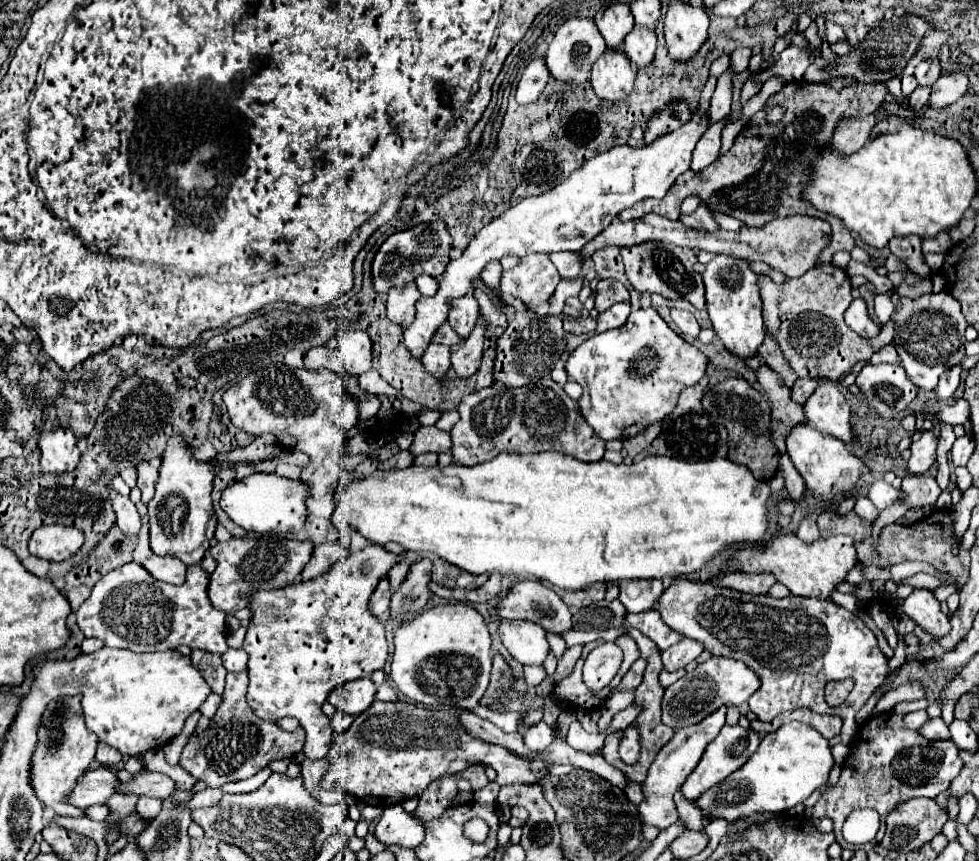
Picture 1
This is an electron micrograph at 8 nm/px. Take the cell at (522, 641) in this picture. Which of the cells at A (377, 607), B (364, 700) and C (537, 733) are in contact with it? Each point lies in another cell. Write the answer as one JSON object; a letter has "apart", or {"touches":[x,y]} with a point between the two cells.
{"A":"apart","B":"apart","C":"apart"}

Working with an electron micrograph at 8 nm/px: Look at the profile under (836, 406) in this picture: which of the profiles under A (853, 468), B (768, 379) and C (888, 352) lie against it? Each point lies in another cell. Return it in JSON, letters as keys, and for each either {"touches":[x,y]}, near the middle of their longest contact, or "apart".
{"A":{"touches":[825,433]},"B":{"touches":[803,413]},"C":"apart"}

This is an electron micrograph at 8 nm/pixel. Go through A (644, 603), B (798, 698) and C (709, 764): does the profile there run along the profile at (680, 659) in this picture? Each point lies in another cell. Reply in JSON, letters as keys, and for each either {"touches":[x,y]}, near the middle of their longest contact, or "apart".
{"A":"apart","B":{"touches":[695,639]},"C":"apart"}

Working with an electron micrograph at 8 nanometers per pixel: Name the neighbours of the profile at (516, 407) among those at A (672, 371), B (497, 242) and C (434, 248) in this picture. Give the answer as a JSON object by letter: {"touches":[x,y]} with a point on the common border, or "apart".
{"A":{"touches":[588,423]},"B":"apart","C":"apart"}

